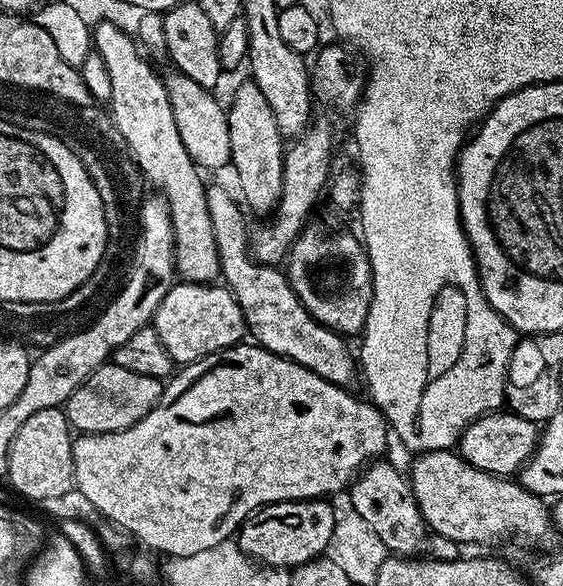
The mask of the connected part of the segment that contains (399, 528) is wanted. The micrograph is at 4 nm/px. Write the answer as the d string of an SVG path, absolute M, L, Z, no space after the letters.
M376 460L359 471L359 477L349 487L350 509L369 523L392 555L422 555L429 539L429 531L411 483L404 471L402 474L393 463L383 461Z

